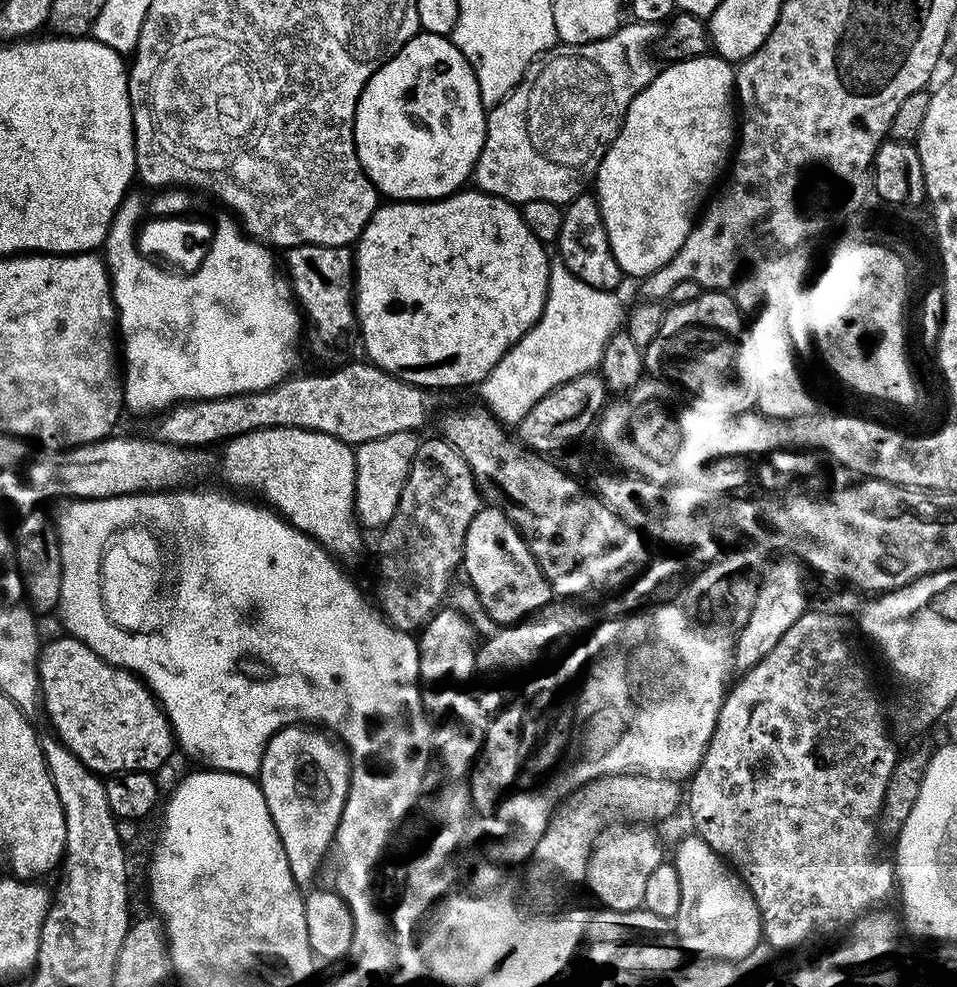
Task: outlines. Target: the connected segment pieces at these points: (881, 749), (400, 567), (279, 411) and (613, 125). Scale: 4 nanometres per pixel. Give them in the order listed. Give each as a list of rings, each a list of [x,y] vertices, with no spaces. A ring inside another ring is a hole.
[[[805,610],[778,638],[778,646],[762,658],[754,667],[747,669],[740,681],[737,679],[731,690],[724,697],[716,729],[708,749],[704,751],[702,762],[696,767],[686,784],[686,808],[692,815],[691,826],[697,836],[705,840],[717,853],[730,862],[731,867],[738,873],[745,887],[752,892],[760,911],[761,934],[763,943],[777,948],[780,952],[788,952],[791,948],[800,948],[811,940],[816,940],[825,932],[832,936],[835,932],[843,933],[852,927],[852,923],[867,912],[879,909],[888,899],[893,898],[898,888],[896,870],[891,859],[883,860],[876,853],[878,841],[877,824],[883,799],[886,796],[887,783],[890,782],[891,772],[898,759],[896,744],[888,733],[888,716],[884,713],[884,704],[872,685],[872,676],[868,668],[856,657],[848,636],[844,633],[845,621],[839,616],[831,616],[825,612]]]
[[[435,439],[417,443],[402,498],[398,498],[398,510],[379,533],[375,603],[384,619],[403,632],[423,629],[445,603],[454,584],[452,575],[464,558],[466,530],[470,530],[474,514],[482,507],[480,490],[466,458],[450,442]]]
[[[363,362],[364,364],[344,364],[341,368],[336,368],[333,372],[328,372],[325,376],[300,376],[295,375],[293,378],[284,380],[281,384],[275,384],[273,388],[269,388],[266,392],[247,392],[242,396],[223,396],[220,400],[193,400],[183,404],[177,404],[175,408],[169,408],[159,417],[160,425],[157,426],[155,435],[163,440],[166,444],[177,444],[180,448],[200,448],[201,446],[216,446],[226,440],[233,440],[235,436],[241,436],[247,432],[254,430],[262,430],[263,428],[305,428],[311,432],[321,432],[322,434],[330,434],[334,438],[338,438],[343,444],[355,446],[357,444],[365,444],[374,438],[386,438],[386,434],[398,434],[399,432],[416,432],[428,420],[428,415],[432,412],[432,400],[427,391],[416,387],[415,384],[408,384],[405,380],[399,380],[397,376],[390,375],[386,370],[382,370],[376,364],[371,362]]]
[[[624,22],[621,23],[616,31],[601,40],[586,42],[585,44],[557,43],[555,48],[550,48],[548,51],[543,52],[541,56],[536,57],[526,70],[526,74],[518,82],[518,86],[509,92],[505,100],[494,105],[487,113],[488,125],[486,126],[486,138],[484,139],[484,145],[480,151],[480,157],[476,163],[474,173],[474,184],[476,180],[475,187],[479,189],[479,191],[489,192],[492,196],[509,200],[511,204],[517,206],[523,206],[526,202],[534,202],[535,200],[545,200],[546,202],[554,202],[561,206],[567,206],[575,196],[581,195],[581,193],[587,189],[584,187],[586,187],[587,184],[589,187],[589,185],[593,183],[598,166],[602,162],[606,150],[612,144],[612,139],[618,134],[620,123],[624,120],[624,115],[630,106],[630,102],[635,98],[637,92],[642,91],[646,86],[650,86],[650,82],[656,77],[658,64],[650,49],[655,45],[656,41],[659,40],[661,31],[661,25],[658,24]]]

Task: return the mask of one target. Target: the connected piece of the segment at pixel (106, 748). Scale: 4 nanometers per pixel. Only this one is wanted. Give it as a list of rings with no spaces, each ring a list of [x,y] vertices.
[[[60,634],[57,640],[52,640],[43,645],[40,649],[40,698],[42,701],[42,712],[48,715],[48,720],[52,723],[51,731],[54,733],[60,743],[78,757],[81,762],[88,767],[91,772],[95,772],[101,778],[107,778],[118,774],[119,772],[150,772],[159,773],[159,768],[167,762],[172,756],[172,748],[174,752],[174,737],[172,735],[172,724],[168,720],[168,716],[161,708],[159,700],[152,695],[147,684],[136,675],[135,672],[127,672],[124,668],[116,668],[110,662],[106,662],[98,654],[94,654],[94,650],[90,650],[90,646],[86,646],[86,642],[82,642],[78,638],[67,634]]]

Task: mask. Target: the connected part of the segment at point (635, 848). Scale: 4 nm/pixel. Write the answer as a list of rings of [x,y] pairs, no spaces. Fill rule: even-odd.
[[[644,822],[633,823],[633,828],[609,831],[592,849],[588,863],[586,888],[596,895],[596,900],[610,912],[633,912],[644,908],[644,897],[649,877],[658,865],[665,863],[664,848],[655,827]]]

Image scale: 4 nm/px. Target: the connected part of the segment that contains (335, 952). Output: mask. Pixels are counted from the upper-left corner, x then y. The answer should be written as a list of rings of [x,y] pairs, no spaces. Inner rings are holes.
[[[303,725],[284,727],[271,736],[270,742],[263,750],[262,762],[256,775],[257,783],[266,799],[270,816],[282,839],[283,850],[286,852],[287,862],[295,884],[304,896],[304,913],[306,914],[307,937],[313,955],[324,960],[343,960],[349,955],[352,940],[353,916],[348,904],[339,893],[321,894],[314,888],[310,894],[308,890],[316,878],[318,866],[321,864],[327,850],[331,849],[335,841],[338,822],[341,821],[345,800],[351,788],[351,757],[339,741],[336,741],[325,731]]]

